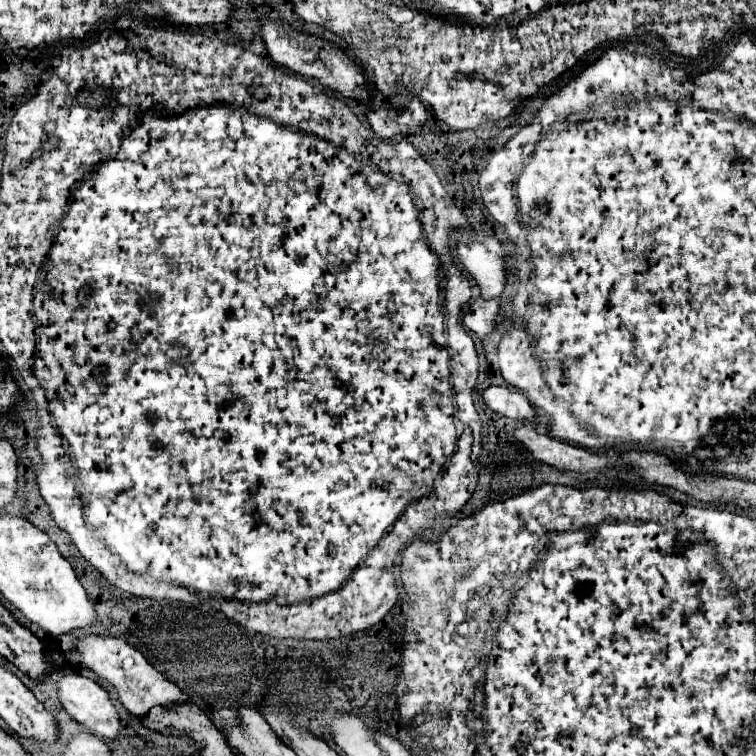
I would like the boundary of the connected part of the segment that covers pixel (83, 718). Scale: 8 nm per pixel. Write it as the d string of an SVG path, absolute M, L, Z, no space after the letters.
M64 674L56 682L62 708L82 726L100 738L116 738L120 718L110 702L108 692L90 678L80 674Z

